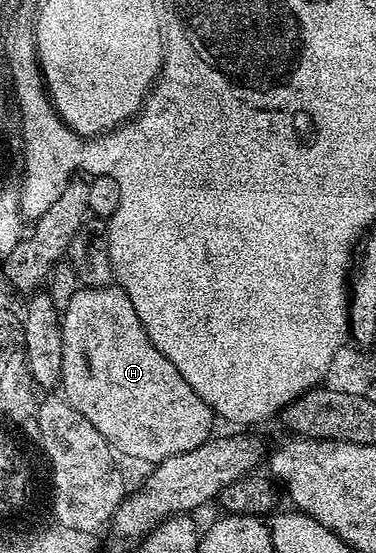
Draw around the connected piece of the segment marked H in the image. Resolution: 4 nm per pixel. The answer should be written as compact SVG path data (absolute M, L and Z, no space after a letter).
M110 284L77 289L60 320L62 372L59 386L65 389L63 397L72 404L75 412L87 416L87 420L95 424L118 455L126 454L137 462L156 464L171 456L179 456L179 452L191 452L209 441L214 433L213 410L197 395L195 388L179 376L175 364L151 344L143 324L139 324L131 300L127 300L127 292L123 292L120 286Z

